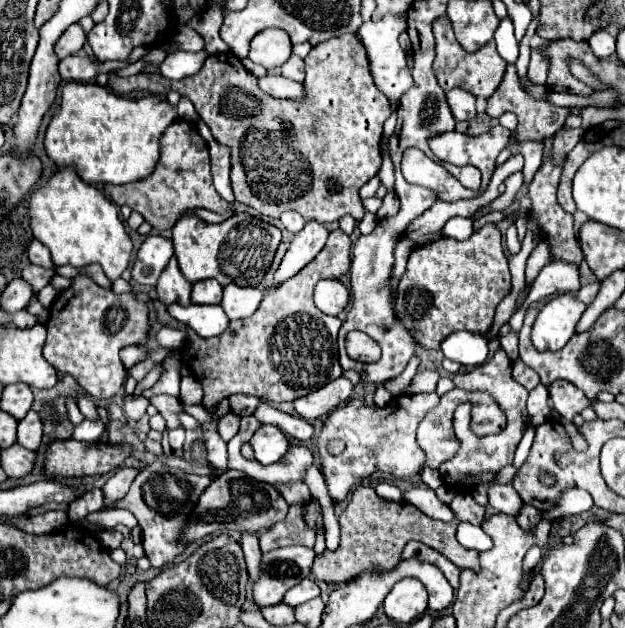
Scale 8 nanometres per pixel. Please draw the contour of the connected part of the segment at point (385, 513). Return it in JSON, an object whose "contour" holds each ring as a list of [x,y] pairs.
{"contour":[[[359,486],[345,510],[341,512],[341,544],[337,550],[329,552],[325,550],[315,558],[315,564],[311,566],[311,578],[323,580],[329,584],[341,584],[361,574],[361,570],[367,570],[369,566],[377,564],[381,570],[391,570],[401,562],[401,552],[409,540],[419,540],[433,550],[447,556],[457,568],[471,568],[479,570],[479,552],[463,548],[455,538],[455,524],[453,522],[441,522],[433,520],[425,514],[421,514],[419,508],[413,504],[401,500],[401,502],[387,502],[375,494],[371,486]]]}

